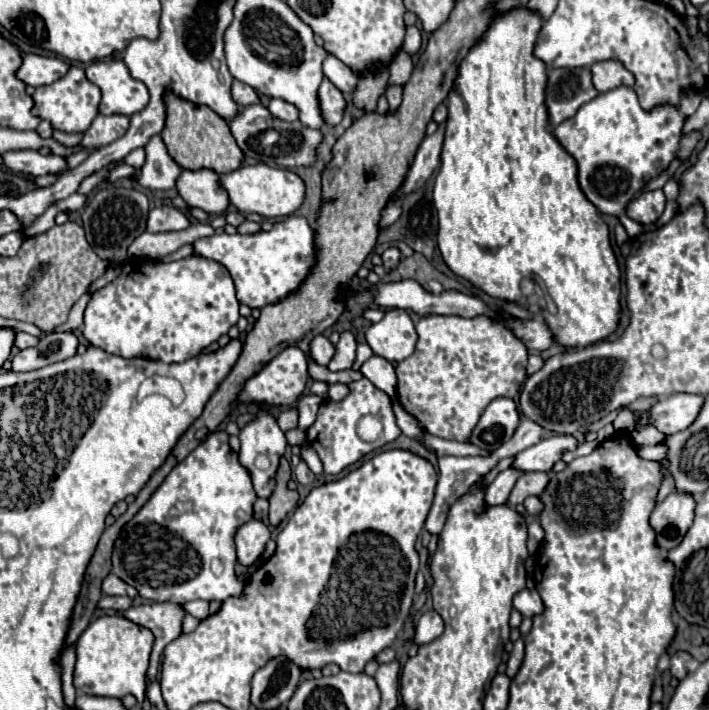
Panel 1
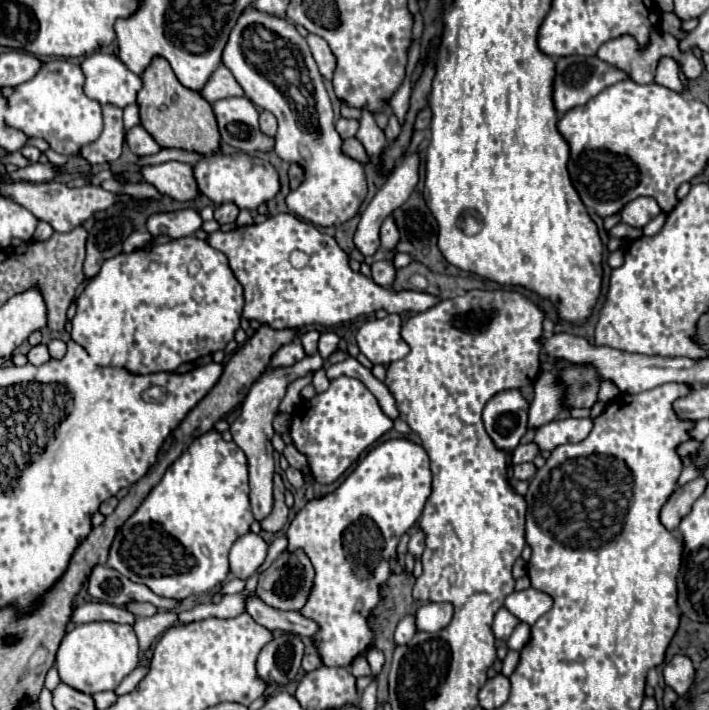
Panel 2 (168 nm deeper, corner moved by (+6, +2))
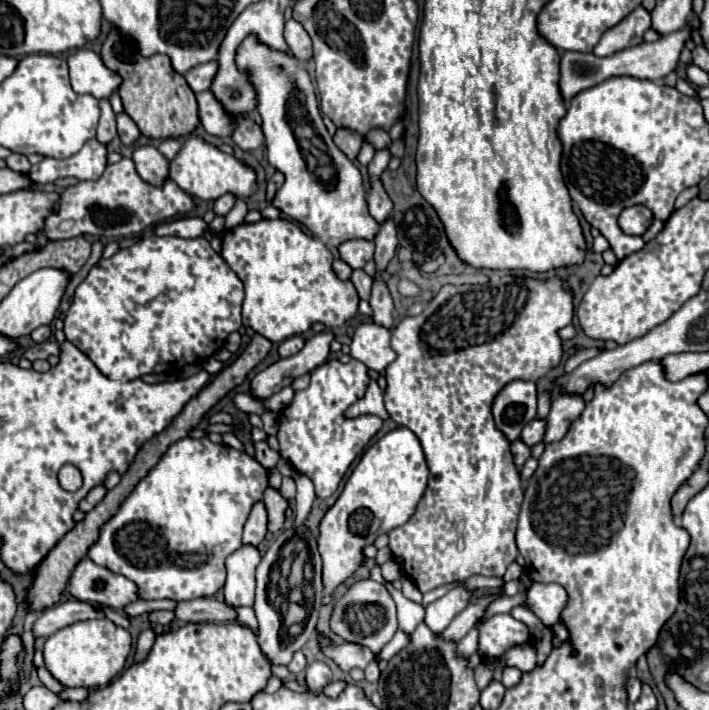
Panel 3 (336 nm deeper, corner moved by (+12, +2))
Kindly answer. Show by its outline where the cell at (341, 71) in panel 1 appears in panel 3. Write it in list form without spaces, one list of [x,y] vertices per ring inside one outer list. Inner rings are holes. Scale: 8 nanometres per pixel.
[[[288,20],[286,28],[284,28],[284,38],[292,50],[292,54],[300,60],[300,62],[308,62],[314,58],[314,46],[312,40],[308,36],[308,32],[296,22],[296,20]]]

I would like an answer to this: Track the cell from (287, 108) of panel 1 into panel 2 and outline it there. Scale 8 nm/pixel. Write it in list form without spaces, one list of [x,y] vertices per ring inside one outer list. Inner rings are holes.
[[[266,110],[260,112],[260,130],[262,134],[266,136],[274,136],[276,134],[276,128],[278,128],[278,122],[274,122],[274,116]]]

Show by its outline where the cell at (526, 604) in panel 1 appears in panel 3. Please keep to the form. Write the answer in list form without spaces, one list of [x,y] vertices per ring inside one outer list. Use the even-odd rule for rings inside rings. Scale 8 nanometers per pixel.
[[[534,582],[526,590],[526,608],[532,610],[544,622],[544,626],[552,626],[558,622],[566,602],[568,602],[566,590],[558,584]]]

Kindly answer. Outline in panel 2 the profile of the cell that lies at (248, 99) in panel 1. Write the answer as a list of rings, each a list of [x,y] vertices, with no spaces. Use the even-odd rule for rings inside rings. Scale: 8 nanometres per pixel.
[[[220,64],[212,76],[208,78],[208,82],[204,84],[204,88],[200,90],[200,94],[208,100],[208,102],[216,102],[218,98],[228,98],[228,96],[244,96],[242,88],[238,86],[234,74]]]

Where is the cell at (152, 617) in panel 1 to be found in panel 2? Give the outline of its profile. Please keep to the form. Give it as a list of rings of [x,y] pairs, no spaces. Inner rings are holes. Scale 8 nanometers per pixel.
[[[86,602],[78,608],[74,608],[72,618],[74,624],[86,624],[96,620],[108,620],[108,622],[120,622],[120,624],[132,624],[134,614],[130,614],[126,608],[110,606],[106,602]]]

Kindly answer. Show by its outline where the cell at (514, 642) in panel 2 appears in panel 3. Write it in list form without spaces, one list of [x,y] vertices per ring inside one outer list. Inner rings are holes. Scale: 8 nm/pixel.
[[[524,642],[524,646],[512,646],[508,654],[502,654],[500,662],[504,666],[516,666],[522,672],[530,672],[536,666],[536,646],[534,642]]]

